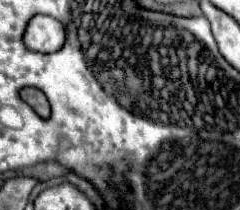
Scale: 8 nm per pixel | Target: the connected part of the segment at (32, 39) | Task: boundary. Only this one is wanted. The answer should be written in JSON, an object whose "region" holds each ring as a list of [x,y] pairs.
{"region":[[[35,16],[27,24],[25,44],[35,52],[57,52],[65,44],[65,28],[51,16]]]}

